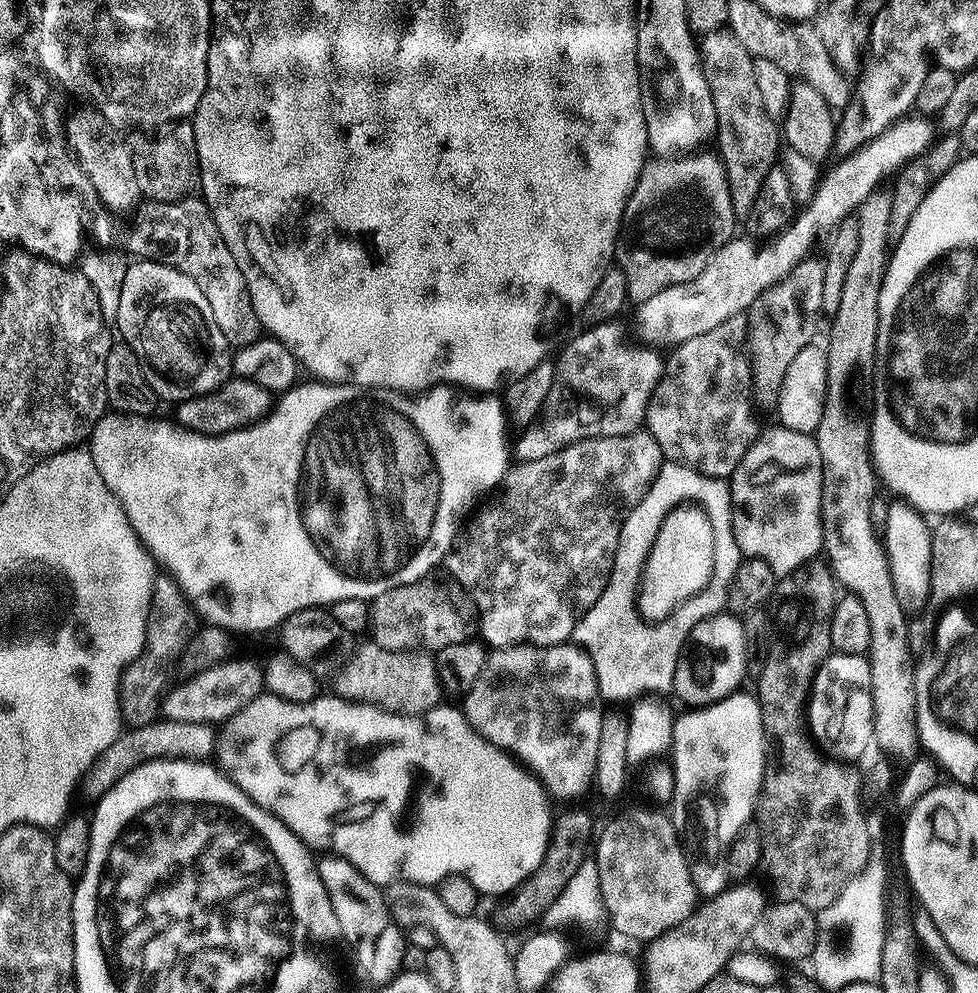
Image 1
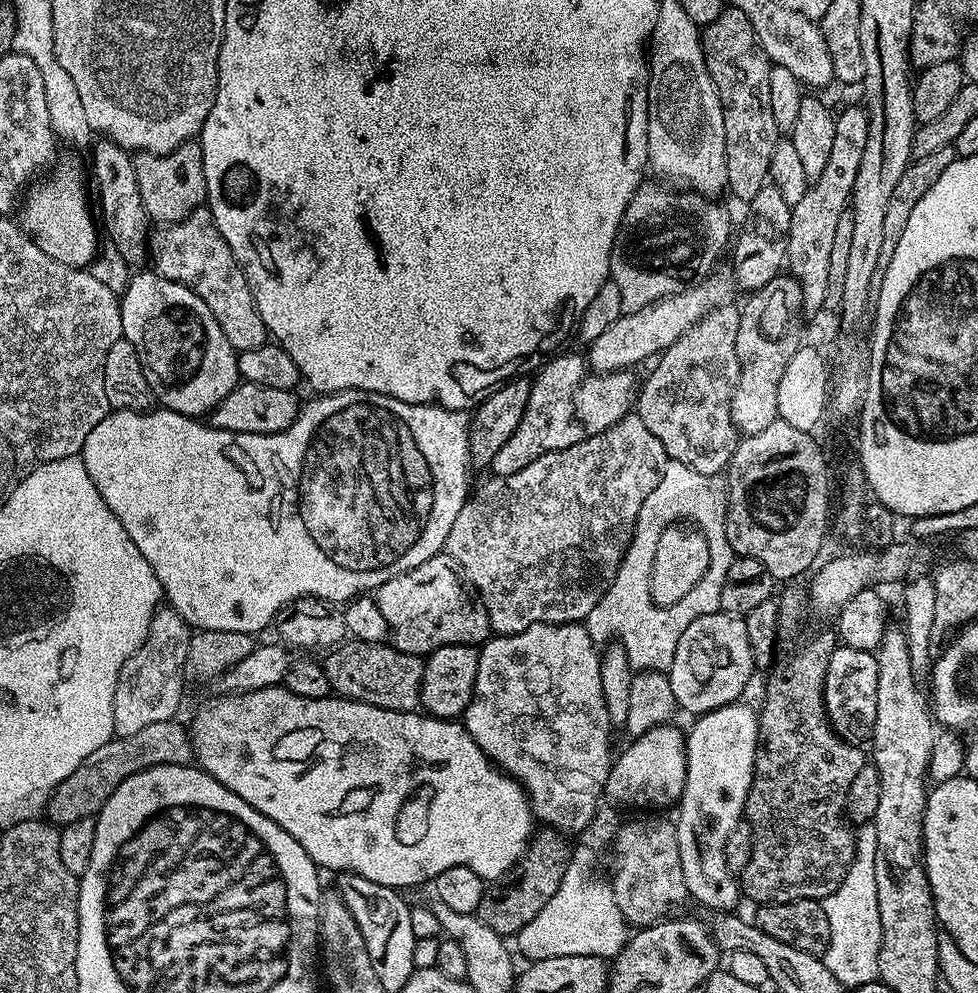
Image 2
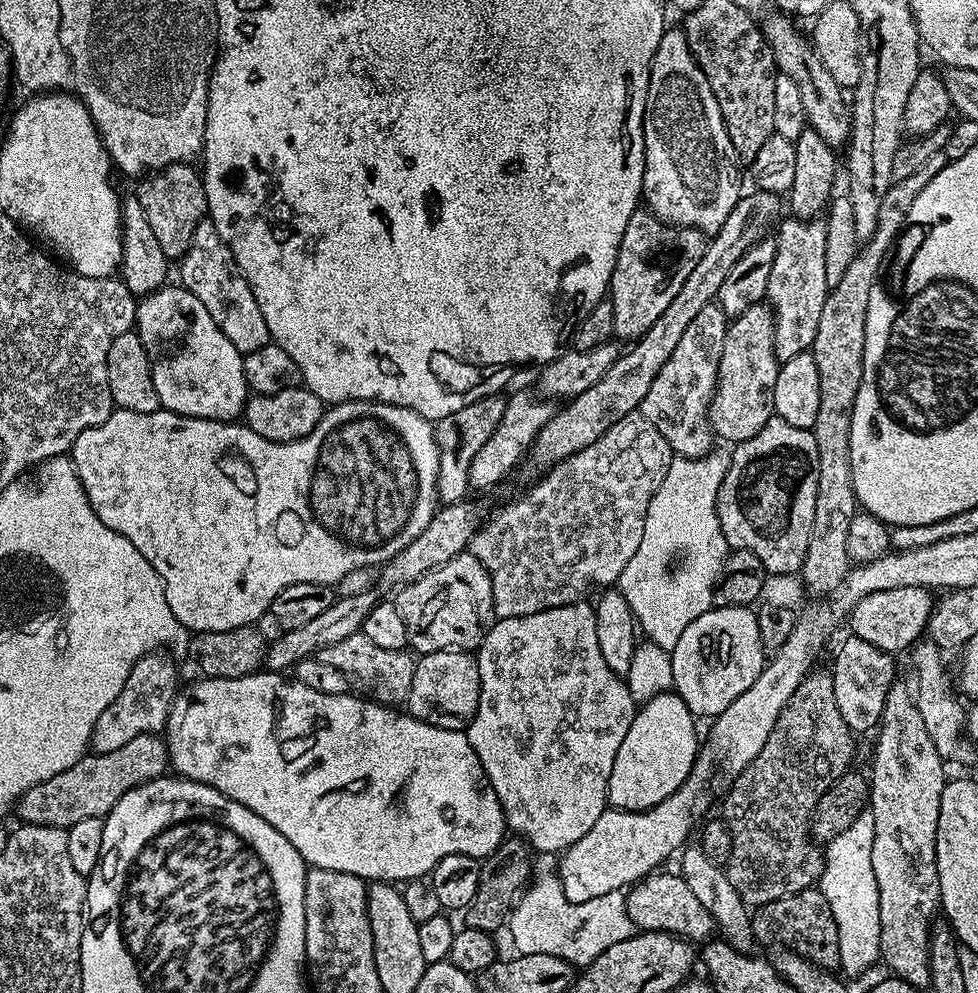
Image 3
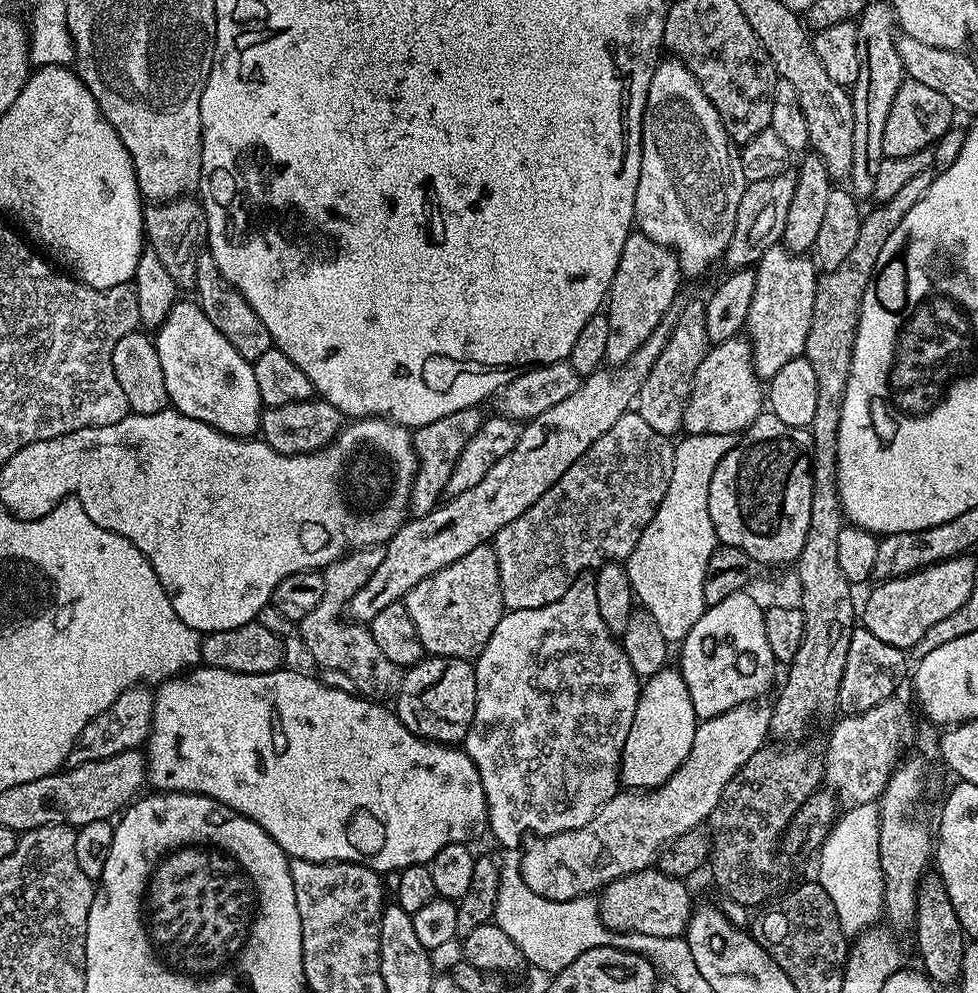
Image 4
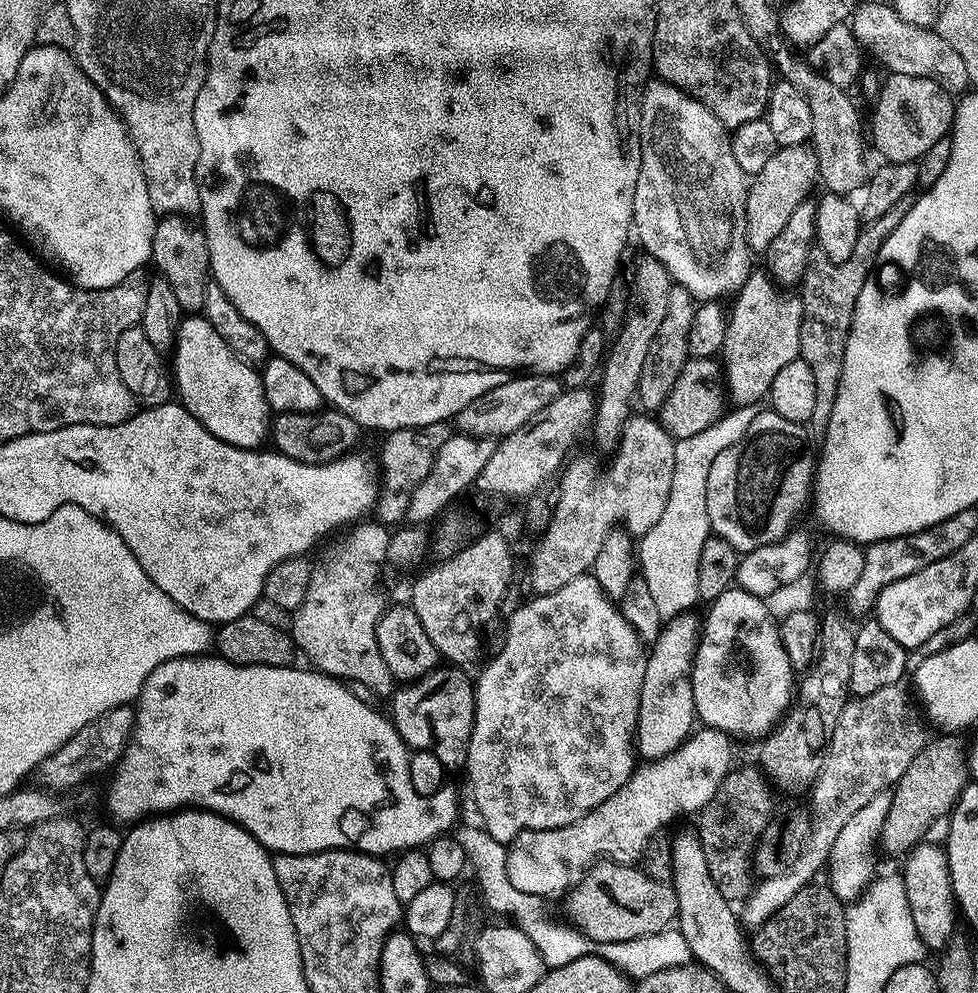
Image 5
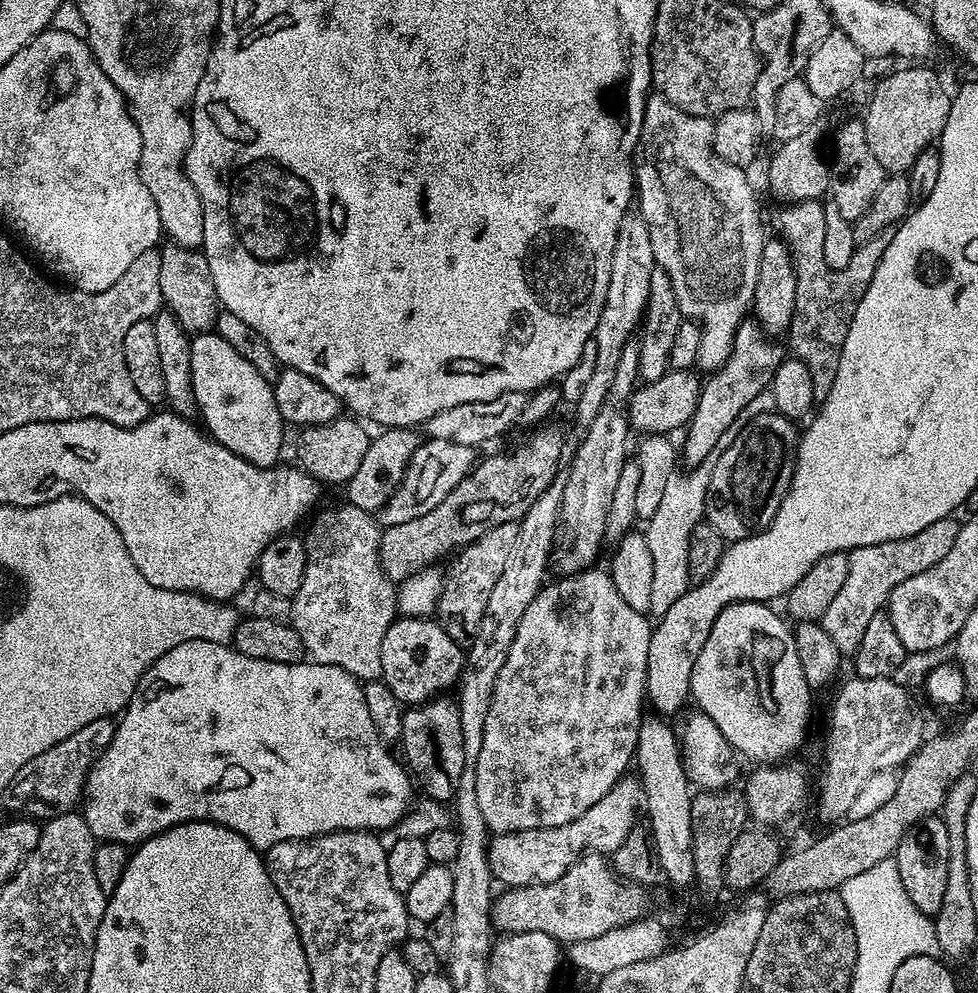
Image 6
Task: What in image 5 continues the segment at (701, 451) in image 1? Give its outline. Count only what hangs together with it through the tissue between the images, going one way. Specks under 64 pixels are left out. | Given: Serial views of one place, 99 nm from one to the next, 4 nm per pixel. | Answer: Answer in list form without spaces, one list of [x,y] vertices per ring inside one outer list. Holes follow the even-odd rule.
[[[673,283],[666,298],[666,314],[658,326],[658,334],[654,334],[654,342],[650,342],[650,354],[646,354],[646,362],[642,366],[642,374],[638,382],[638,404],[645,413],[659,413],[664,405],[666,394],[670,394],[678,374],[682,374],[682,366],[690,359],[688,354],[688,338],[690,336],[690,322],[694,322],[697,301],[683,286]]]

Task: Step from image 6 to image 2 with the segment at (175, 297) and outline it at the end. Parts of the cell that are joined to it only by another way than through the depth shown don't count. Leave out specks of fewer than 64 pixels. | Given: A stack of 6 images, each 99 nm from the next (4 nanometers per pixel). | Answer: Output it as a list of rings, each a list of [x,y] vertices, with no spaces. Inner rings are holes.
[[[187,140],[166,154],[137,152],[132,161],[134,175],[138,178],[138,194],[142,194],[142,206],[149,221],[156,223],[157,220],[163,226],[171,226],[185,220],[195,208],[205,207],[208,198],[206,170],[202,150],[196,140]]]

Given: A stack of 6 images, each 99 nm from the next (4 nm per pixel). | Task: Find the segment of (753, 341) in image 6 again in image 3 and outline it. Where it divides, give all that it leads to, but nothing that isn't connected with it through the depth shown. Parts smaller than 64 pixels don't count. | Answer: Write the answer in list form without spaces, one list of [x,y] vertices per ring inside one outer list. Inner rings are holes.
[[[795,218],[781,219],[778,224],[780,233],[774,236],[776,253],[774,266],[770,266],[770,282],[768,283],[767,303],[775,316],[774,346],[776,359],[783,362],[794,358],[794,354],[809,351],[814,342],[814,334],[818,334],[818,321],[822,318],[822,306],[826,306],[826,298],[830,291],[826,282],[826,226],[824,220],[798,220]]]

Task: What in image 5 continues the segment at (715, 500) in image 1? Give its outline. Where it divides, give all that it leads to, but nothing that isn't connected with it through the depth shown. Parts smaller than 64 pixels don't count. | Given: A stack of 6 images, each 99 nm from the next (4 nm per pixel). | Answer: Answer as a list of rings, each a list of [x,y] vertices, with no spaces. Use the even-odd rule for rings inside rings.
[[[746,404],[743,406],[736,406],[731,409],[733,412],[728,411],[721,415],[715,423],[706,426],[706,430],[702,430],[702,434],[694,434],[690,438],[682,438],[676,441],[676,449],[674,450],[674,479],[670,482],[670,498],[666,498],[666,510],[662,510],[662,518],[658,518],[658,522],[654,522],[654,526],[644,536],[639,537],[638,540],[638,562],[642,569],[644,581],[650,586],[650,596],[654,598],[654,603],[658,606],[658,614],[661,618],[671,618],[685,613],[692,603],[697,603],[700,600],[698,594],[698,558],[702,554],[702,542],[706,542],[706,538],[710,534],[708,526],[708,511],[706,510],[706,478],[710,478],[710,466],[714,466],[714,458],[718,458],[718,454],[722,454],[722,450],[726,450],[730,446],[734,446],[734,442],[738,442],[738,438],[742,438],[742,434],[746,434],[746,429],[750,426],[750,422],[754,422],[758,408],[754,404]]]

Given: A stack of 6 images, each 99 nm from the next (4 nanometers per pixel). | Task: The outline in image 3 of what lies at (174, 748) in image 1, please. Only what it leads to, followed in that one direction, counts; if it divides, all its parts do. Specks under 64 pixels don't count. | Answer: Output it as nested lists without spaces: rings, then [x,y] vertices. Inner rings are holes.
[[[151,732],[138,734],[138,738],[126,742],[122,750],[114,750],[110,754],[86,754],[74,766],[62,770],[62,774],[54,774],[54,778],[38,782],[38,786],[26,790],[26,794],[16,801],[14,812],[26,824],[69,828],[74,826],[74,822],[82,822],[85,818],[107,816],[122,794],[142,786],[148,780],[157,780],[169,768],[168,748],[163,739]]]

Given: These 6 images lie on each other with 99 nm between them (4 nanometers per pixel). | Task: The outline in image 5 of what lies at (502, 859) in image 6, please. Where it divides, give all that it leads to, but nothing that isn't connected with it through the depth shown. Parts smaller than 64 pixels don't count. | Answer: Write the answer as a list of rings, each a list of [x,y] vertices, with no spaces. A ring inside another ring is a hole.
[[[700,726],[683,744],[660,760],[644,762],[610,798],[590,814],[561,828],[519,832],[507,845],[506,874],[519,892],[530,898],[567,893],[581,880],[597,858],[631,865],[643,857],[652,835],[672,816],[672,807],[699,813],[720,783],[733,771],[732,744],[727,732]]]

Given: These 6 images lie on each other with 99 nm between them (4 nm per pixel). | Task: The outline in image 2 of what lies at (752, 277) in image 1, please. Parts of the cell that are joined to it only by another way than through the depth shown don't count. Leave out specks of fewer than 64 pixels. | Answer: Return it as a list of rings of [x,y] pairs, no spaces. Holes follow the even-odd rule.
[[[712,279],[685,287],[674,295],[659,300],[651,308],[625,312],[618,318],[618,322],[614,322],[614,326],[609,326],[599,338],[594,338],[587,345],[586,363],[589,369],[593,372],[622,372],[636,366],[632,364],[659,357],[671,344],[678,342],[678,338],[682,338],[682,334],[686,334],[690,326],[697,324],[707,312],[729,299],[729,281]]]

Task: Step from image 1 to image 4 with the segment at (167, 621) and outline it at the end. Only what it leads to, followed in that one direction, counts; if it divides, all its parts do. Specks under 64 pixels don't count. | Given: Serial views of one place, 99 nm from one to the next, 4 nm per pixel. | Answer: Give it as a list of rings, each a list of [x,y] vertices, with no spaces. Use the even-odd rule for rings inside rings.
[[[148,686],[127,688],[102,714],[98,714],[78,734],[76,744],[67,758],[69,765],[75,766],[86,762],[98,762],[114,758],[114,754],[122,754],[136,750],[147,741],[152,732],[152,715],[154,714],[154,692]]]

